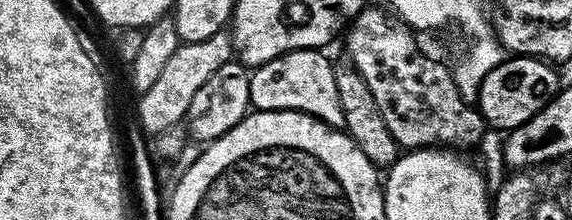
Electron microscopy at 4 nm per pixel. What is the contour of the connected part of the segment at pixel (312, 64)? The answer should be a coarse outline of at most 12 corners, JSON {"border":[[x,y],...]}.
{"border":[[295,50],[248,75],[253,111],[344,125],[334,66]]}

